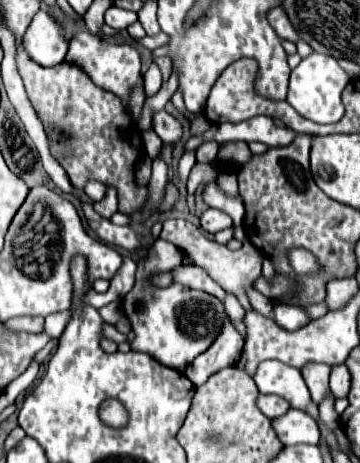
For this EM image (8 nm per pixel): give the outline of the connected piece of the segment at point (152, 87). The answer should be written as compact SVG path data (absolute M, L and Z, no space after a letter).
M152 63L149 69L143 74L144 91L146 96L155 95L161 88L163 79L159 67Z

